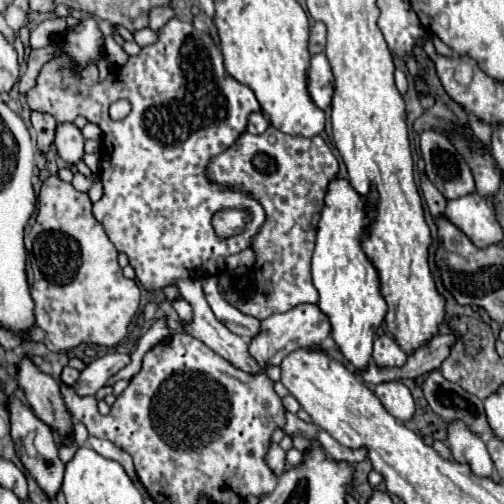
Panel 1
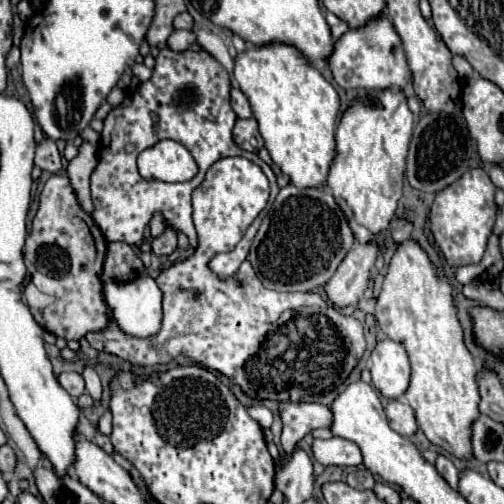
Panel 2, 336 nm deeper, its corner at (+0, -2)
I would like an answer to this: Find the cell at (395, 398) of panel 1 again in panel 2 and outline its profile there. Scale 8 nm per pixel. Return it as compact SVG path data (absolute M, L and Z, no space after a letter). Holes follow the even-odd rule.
M390 400L386 406L386 418L390 422L390 428L402 436L412 436L418 428L414 410L404 400Z

